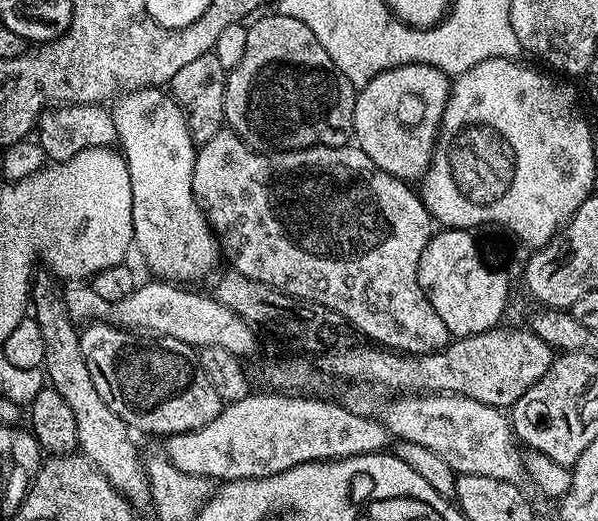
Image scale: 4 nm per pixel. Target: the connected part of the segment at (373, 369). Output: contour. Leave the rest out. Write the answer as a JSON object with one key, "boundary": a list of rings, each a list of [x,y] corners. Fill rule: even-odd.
{"boundary":[[[506,327],[489,328],[475,336],[459,336],[451,339],[444,350],[427,356],[407,356],[381,346],[346,346],[323,355],[326,357],[322,360],[322,368],[342,380],[350,380],[346,382],[379,384],[382,388],[391,388],[394,394],[455,392],[493,408],[510,410],[533,384],[544,378],[550,363],[556,359],[556,352],[535,332],[525,327]]]}

